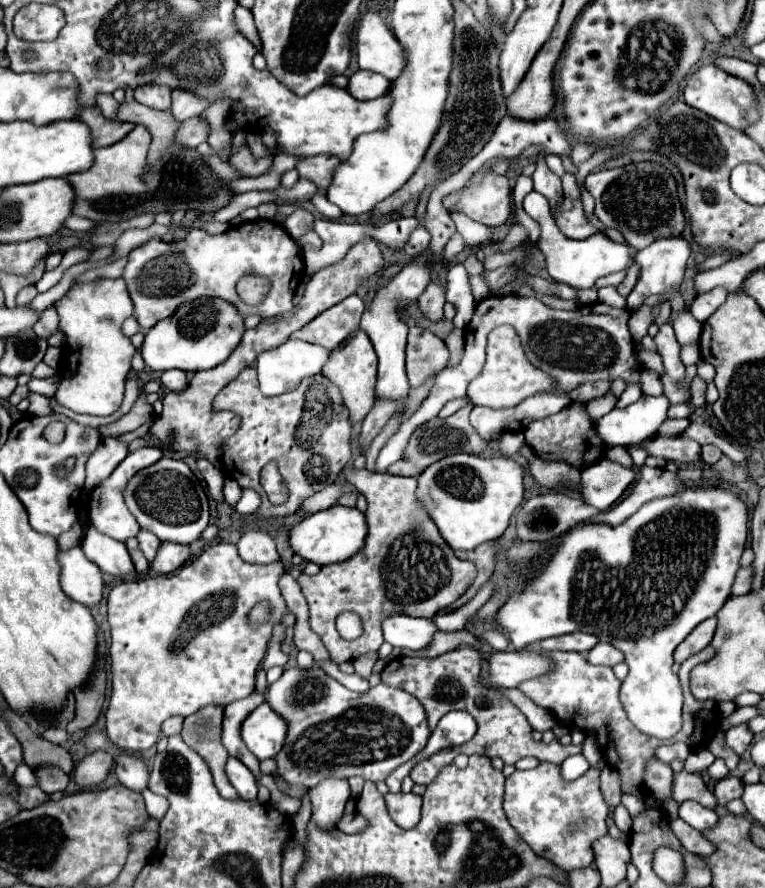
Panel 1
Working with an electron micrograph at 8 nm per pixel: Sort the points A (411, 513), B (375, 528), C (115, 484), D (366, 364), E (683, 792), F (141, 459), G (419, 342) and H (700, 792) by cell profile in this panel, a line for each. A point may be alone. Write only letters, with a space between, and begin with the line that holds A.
A B
C F
D
E H
G

